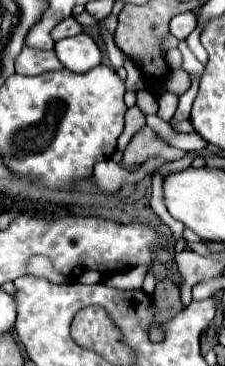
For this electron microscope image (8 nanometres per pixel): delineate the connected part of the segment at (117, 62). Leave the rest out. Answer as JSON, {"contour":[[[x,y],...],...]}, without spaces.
{"contour":[[[104,28],[101,29],[101,32],[102,32],[102,35],[105,35],[105,36],[103,36],[104,42],[105,42],[105,51],[110,59],[112,66],[115,69],[123,67],[123,65],[124,65],[123,53],[115,45],[113,37],[109,36],[110,34]]]}

